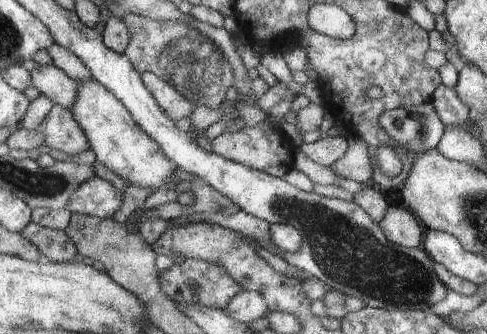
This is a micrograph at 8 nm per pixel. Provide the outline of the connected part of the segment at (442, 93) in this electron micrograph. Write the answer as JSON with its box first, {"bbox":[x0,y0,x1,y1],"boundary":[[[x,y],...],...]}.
{"bbox":[432,84,470,130],"boundary":[[[442,84],[435,92],[432,104],[442,118],[445,128],[464,126],[466,130],[470,130],[470,106],[460,98],[455,88]]]}

